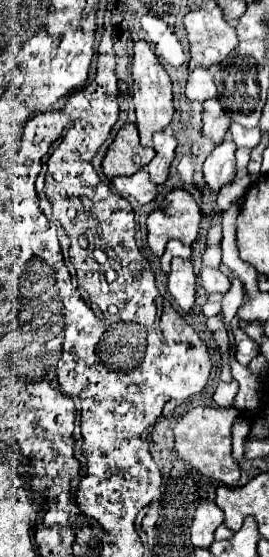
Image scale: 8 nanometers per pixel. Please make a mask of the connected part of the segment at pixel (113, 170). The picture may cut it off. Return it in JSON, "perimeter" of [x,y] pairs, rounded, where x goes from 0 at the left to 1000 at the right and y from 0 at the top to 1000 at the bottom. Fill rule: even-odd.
{"perimeter":[[[465,223],[383,284],[383,312],[398,320],[487,316],[561,287],[554,266],[517,259],[502,223]]]}

